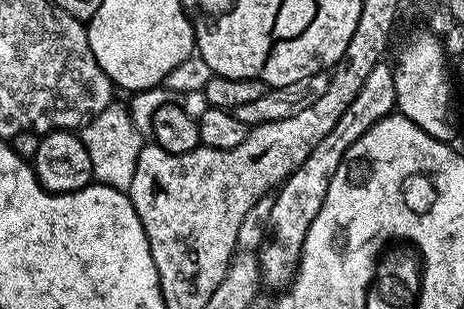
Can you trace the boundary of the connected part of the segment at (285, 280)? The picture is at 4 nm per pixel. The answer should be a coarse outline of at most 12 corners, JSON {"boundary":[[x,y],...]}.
{"boundary":[[379,63],[331,134],[276,189],[261,283],[284,290],[347,150],[394,115]]}

